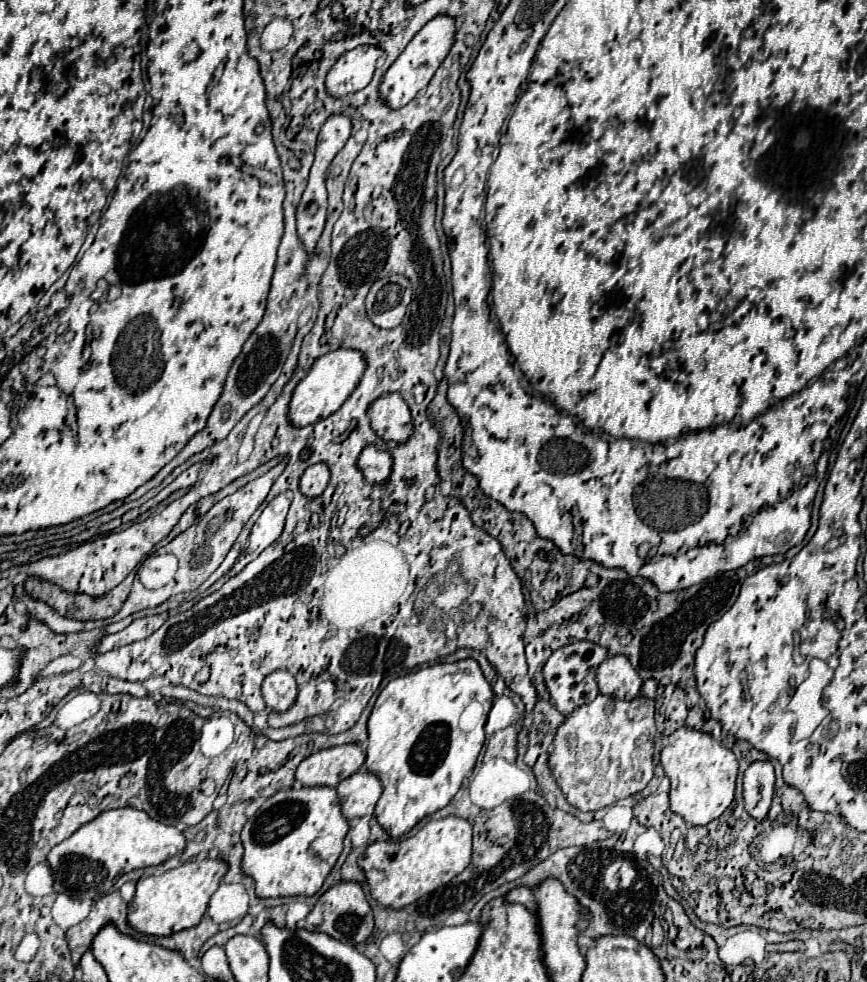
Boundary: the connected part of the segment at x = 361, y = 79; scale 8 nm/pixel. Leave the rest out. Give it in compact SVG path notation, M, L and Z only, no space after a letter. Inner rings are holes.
M357 46L343 54L327 74L327 92L343 96L363 90L371 82L375 64L383 54L379 46Z

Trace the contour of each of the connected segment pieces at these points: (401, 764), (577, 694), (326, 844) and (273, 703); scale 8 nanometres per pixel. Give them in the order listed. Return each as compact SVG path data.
M461 660L455 664L435 664L421 668L413 674L391 680L381 694L369 716L369 740L365 770L375 774L383 784L383 794L375 806L375 818L391 838L405 836L419 820L441 810L449 804L461 788L463 778L473 770L477 756L485 742L484 725L493 704L493 692L483 678L475 660Z
M587 640L567 644L567 646L563 646L563 648L559 648L551 654L547 664L543 666L543 678L545 678L545 686L551 694L551 700L555 702L555 708L563 716L573 714L573 710L577 706L583 706L583 704L589 704L589 702L595 700L595 696L599 694L597 680L595 680L597 668L607 658L609 658L607 648L603 648L595 642L587 642Z
M321 786L321 788L287 788L275 792L271 798L263 802L257 810L253 820L247 820L241 842L243 842L243 860L241 872L255 880L255 894L259 898L283 898L283 896L313 896L325 878L329 876L331 868L335 866L341 850L343 838L349 830L347 820L341 814L339 798L335 788Z
M285 670L271 672L263 680L261 692L263 692L267 708L271 708L273 712L279 712L279 714L287 712L295 704L297 694L299 694L295 678L289 672L285 672Z

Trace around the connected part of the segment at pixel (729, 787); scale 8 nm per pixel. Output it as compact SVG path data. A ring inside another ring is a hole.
M691 728L675 730L661 750L661 766L671 780L671 810L679 814L689 826L705 826L711 820L717 820L733 802L737 758L711 734Z

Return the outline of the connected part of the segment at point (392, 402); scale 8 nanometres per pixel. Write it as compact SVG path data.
M397 392L377 398L369 408L369 418L373 432L387 442L405 444L415 432L409 406Z

